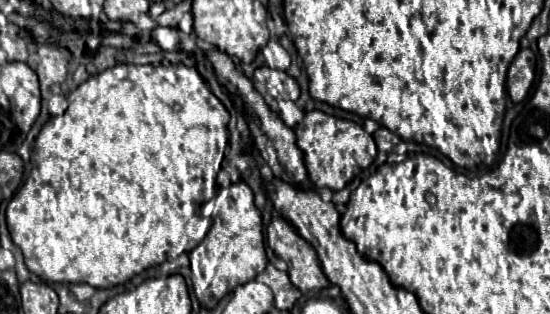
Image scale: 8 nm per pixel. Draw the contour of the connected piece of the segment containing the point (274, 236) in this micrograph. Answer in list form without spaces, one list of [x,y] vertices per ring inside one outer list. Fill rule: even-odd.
[[[282,218],[272,220],[272,228],[274,230],[268,230],[268,246],[288,264],[290,282],[300,292],[328,288],[330,282],[318,264],[314,248],[310,248],[310,244]]]

